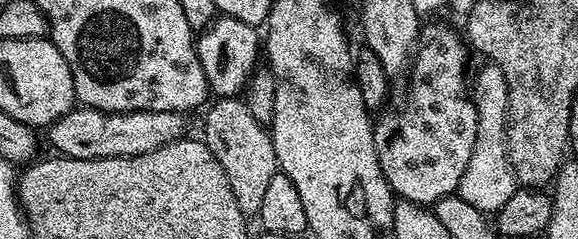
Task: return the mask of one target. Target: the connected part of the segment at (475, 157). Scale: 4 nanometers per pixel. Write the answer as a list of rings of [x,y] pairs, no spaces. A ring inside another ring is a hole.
[[[489,60],[477,71],[471,74],[471,97],[477,113],[477,127],[475,128],[475,148],[471,148],[471,160],[467,160],[467,169],[463,171],[463,180],[459,180],[457,193],[471,208],[479,208],[482,212],[496,212],[507,204],[511,193],[511,171],[509,169],[509,153],[507,152],[507,140],[505,139],[505,113],[507,112],[507,80],[497,63]]]

